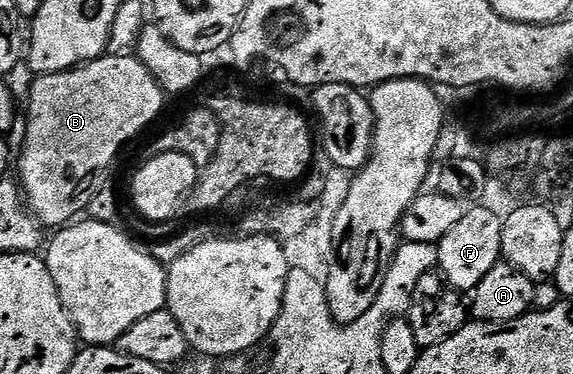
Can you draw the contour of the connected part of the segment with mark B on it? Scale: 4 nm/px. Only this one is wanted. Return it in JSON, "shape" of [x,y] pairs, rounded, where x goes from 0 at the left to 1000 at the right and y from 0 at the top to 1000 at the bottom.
{"shape":[[[194,139],[127,187],[66,201],[54,227],[54,254],[44,267],[47,361],[40,369],[40,414],[30,422],[30,484],[61,591],[82,610],[108,610],[136,586],[162,524],[182,505],[185,487],[180,484],[215,388],[232,377],[283,299],[284,270],[288,254],[277,217],[236,150],[220,155],[215,144]]]}

